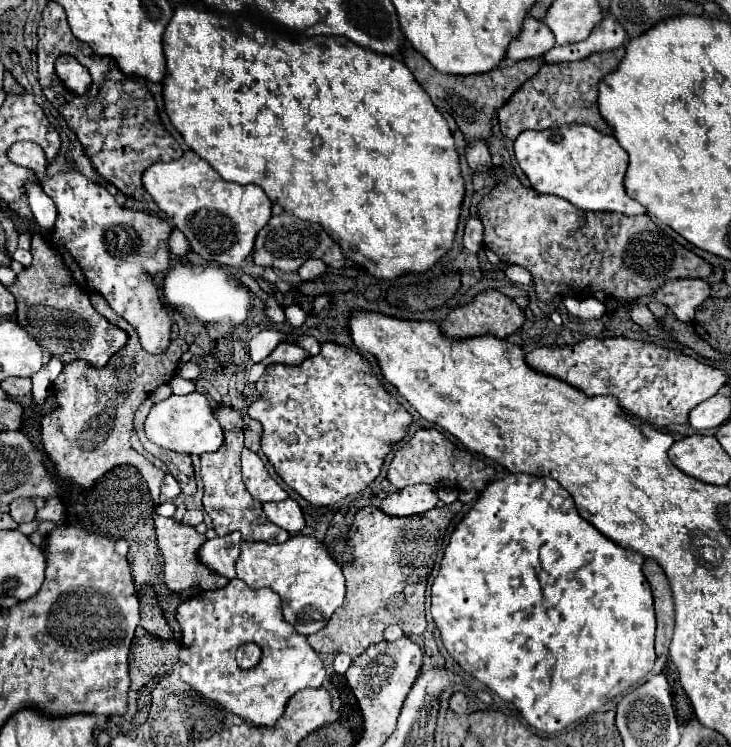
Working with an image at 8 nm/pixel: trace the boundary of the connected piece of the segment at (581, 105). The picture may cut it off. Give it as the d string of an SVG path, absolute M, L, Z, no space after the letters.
M617 48L613 52L593 54L579 62L561 62L561 64L543 64L537 76L527 80L511 98L509 102L497 112L499 126L503 136L515 140L523 130L547 130L561 124L587 124L603 134L611 134L613 130L609 124L599 116L597 94L599 82L607 74L615 72L619 62L625 56L625 48Z

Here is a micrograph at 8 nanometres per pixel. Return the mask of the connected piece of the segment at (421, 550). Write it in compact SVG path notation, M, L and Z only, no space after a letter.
M455 502L451 506L437 506L425 514L409 516L409 518L391 518L379 508L367 506L361 508L355 514L355 524L349 528L347 534L347 552L353 556L353 560L343 568L343 576L347 580L347 596L345 602L337 608L337 612L331 616L325 628L321 628L317 634L307 636L307 642L315 648L315 652L321 654L339 654L345 652L349 656L357 656L361 650L367 650L371 644L377 644L383 640L383 630L391 624L401 626L401 630L407 636L421 636L425 632L425 586L427 578L435 566L435 560L443 550L447 548L449 534L453 530L453 518L455 514L461 514L461 520L465 516L467 508L463 502Z

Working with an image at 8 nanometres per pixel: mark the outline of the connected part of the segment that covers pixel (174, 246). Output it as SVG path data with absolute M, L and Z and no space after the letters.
M173 228L173 230L171 230L167 244L169 244L171 252L173 252L173 254L177 254L177 256L185 256L185 254L189 252L189 244L187 244L185 236L183 236L177 228Z

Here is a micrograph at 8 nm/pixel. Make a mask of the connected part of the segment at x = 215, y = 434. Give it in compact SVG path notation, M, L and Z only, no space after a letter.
M191 392L187 396L173 394L167 400L153 404L153 408L149 410L145 418L145 436L149 442L165 450L173 450L173 452L189 454L189 456L215 452L223 444L223 430L217 418L213 416L213 408L209 400L199 392Z

